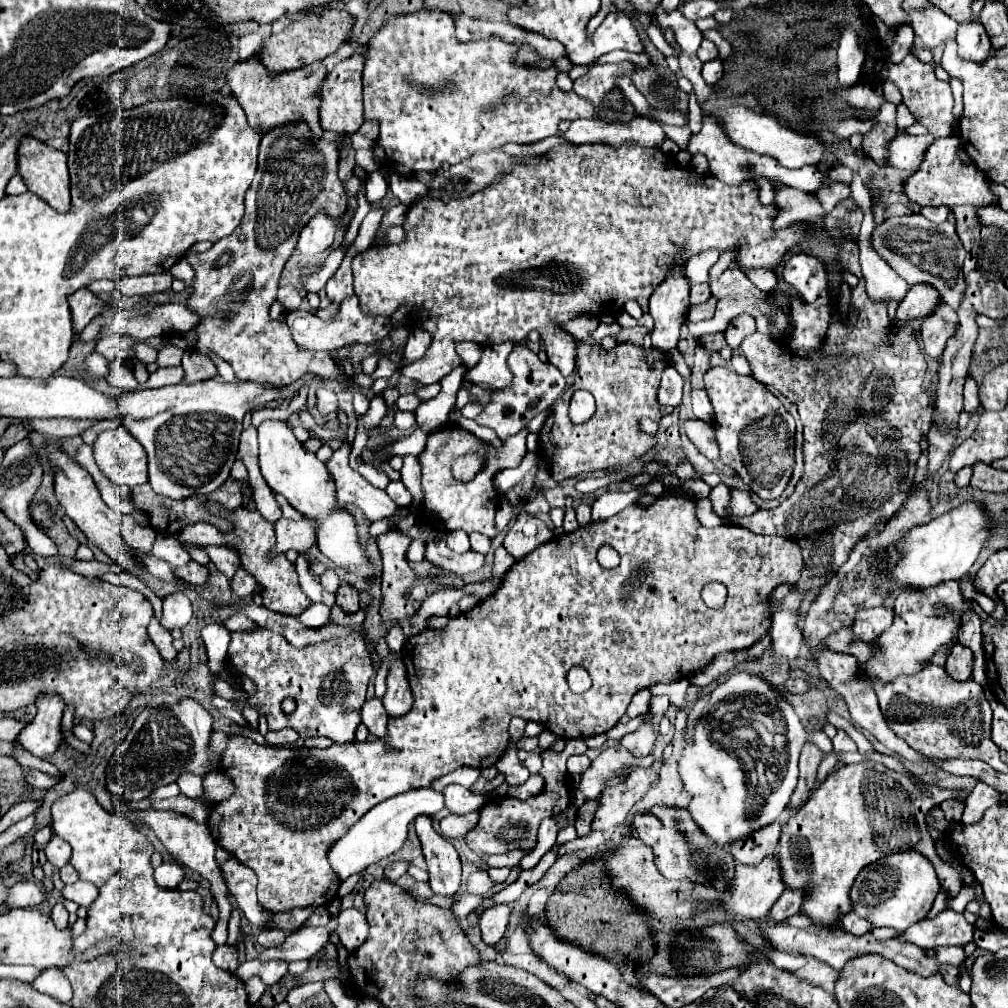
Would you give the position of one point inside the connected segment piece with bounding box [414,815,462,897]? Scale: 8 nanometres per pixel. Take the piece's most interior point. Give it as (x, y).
(443, 862)

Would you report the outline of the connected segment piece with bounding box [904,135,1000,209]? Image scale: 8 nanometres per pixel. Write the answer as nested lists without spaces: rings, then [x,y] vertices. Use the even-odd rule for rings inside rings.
[[[958,135],[946,137],[946,139],[936,139],[928,151],[928,159],[924,165],[906,181],[904,193],[916,201],[920,207],[924,205],[948,205],[948,207],[958,207],[958,205],[974,205],[974,207],[988,207],[988,205],[998,205],[1000,199],[992,191],[992,181],[980,171],[974,163],[972,165],[962,165],[960,159],[956,157],[956,143]]]

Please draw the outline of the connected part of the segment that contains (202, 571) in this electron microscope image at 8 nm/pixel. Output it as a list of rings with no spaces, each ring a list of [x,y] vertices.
[[[188,561],[188,567],[176,567],[176,577],[192,585],[204,585],[208,581],[208,569],[196,561]]]

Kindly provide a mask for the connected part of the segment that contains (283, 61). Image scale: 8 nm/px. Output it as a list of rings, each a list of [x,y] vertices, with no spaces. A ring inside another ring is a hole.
[[[324,9],[322,13],[308,13],[304,19],[294,21],[282,33],[272,35],[262,43],[262,49],[260,49],[262,63],[272,73],[282,73],[282,71],[298,69],[298,67],[322,61],[324,57],[334,53],[342,43],[346,43],[352,31],[352,25],[354,25],[354,17],[344,9]]]

